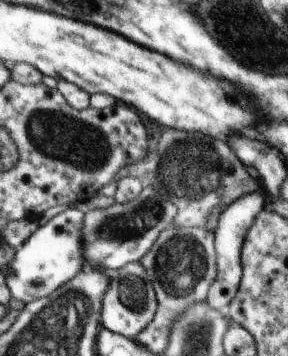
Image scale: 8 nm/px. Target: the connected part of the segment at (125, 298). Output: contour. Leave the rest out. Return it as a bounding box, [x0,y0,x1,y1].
[101,261,157,339]

